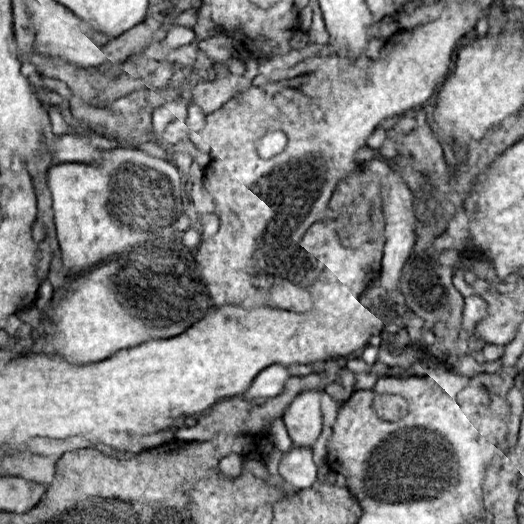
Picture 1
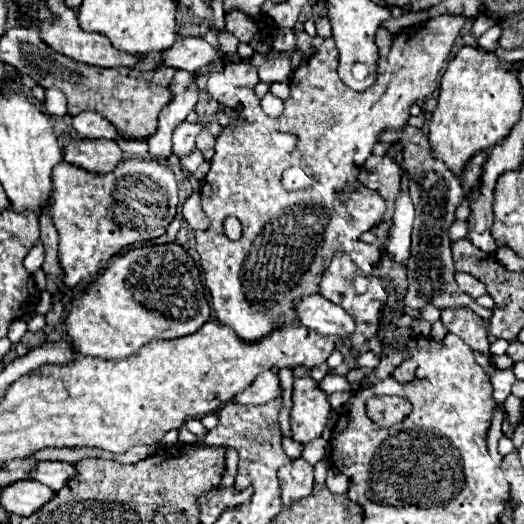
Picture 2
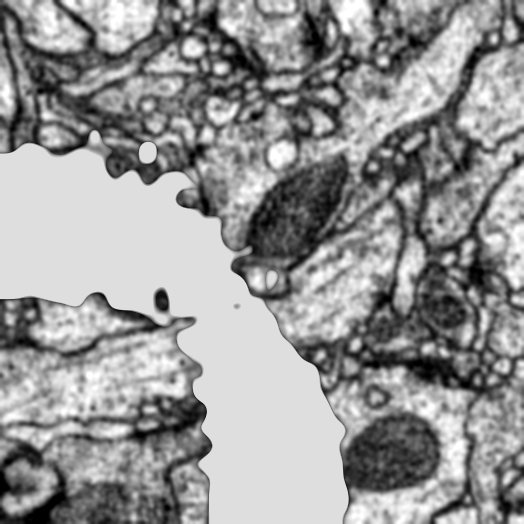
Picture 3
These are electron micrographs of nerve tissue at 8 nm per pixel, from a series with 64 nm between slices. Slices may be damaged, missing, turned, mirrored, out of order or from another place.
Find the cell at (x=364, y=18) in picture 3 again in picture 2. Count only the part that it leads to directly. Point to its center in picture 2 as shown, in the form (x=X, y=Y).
(x=355, y=20)

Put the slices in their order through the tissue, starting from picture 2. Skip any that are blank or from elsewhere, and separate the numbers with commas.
2, 1, 3

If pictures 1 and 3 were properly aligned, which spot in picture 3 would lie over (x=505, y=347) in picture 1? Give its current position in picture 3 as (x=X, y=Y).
(x=518, y=360)

